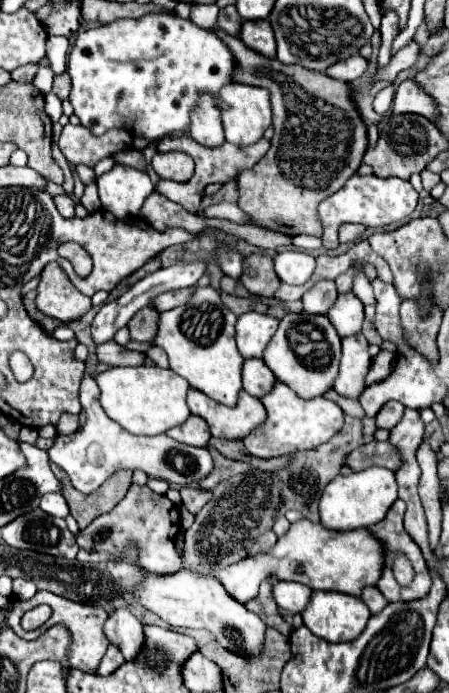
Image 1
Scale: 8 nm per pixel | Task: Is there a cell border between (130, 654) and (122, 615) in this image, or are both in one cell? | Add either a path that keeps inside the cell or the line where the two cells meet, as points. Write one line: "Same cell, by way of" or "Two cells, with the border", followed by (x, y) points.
Same cell, by way of (125, 635)

